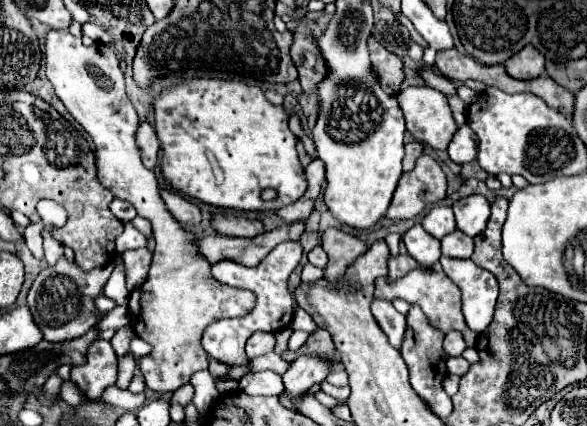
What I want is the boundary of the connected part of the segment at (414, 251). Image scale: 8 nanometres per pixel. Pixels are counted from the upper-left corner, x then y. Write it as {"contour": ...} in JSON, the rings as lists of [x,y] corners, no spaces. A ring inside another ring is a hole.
{"contour":[[[420,224],[412,226],[404,234],[404,244],[412,258],[416,258],[424,266],[432,266],[440,258],[440,240],[430,236]]]}

